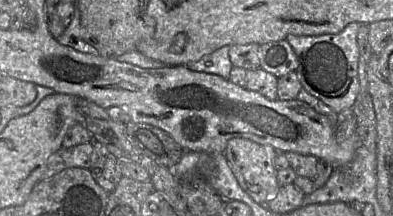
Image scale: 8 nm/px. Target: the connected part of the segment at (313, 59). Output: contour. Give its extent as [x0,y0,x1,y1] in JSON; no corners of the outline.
[285,22,362,115]

